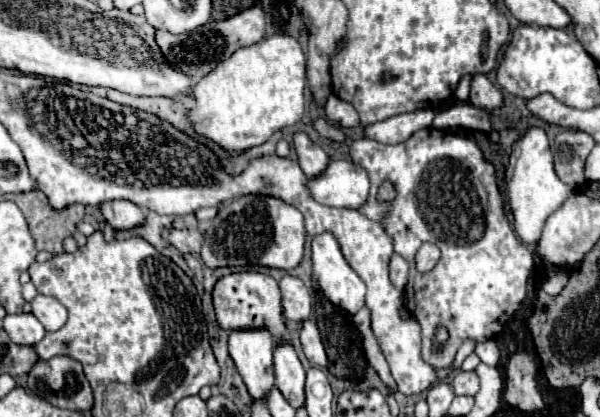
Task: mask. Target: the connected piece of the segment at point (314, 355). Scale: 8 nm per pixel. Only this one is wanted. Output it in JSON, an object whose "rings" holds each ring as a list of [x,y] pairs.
{"rings":[[[314,320],[304,322],[304,326],[300,330],[300,340],[302,340],[302,348],[304,348],[306,358],[314,366],[326,368],[328,358],[326,358],[326,350],[324,350],[324,344],[322,344],[322,338],[320,338],[320,332],[318,332],[318,326]]]}

